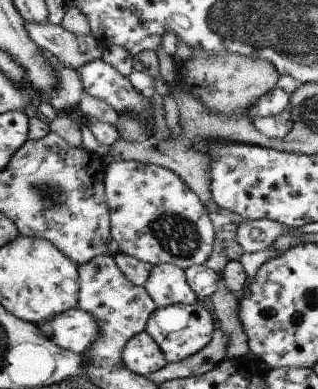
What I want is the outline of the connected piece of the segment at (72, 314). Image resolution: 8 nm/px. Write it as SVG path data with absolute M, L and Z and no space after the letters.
M78 308L69 309L50 320L40 322L38 327L58 347L83 356L99 334L93 315Z

